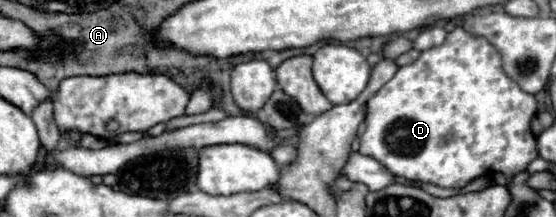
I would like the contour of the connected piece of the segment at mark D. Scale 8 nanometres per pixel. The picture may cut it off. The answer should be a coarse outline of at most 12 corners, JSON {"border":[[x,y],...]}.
{"border":[[455,28],[367,102],[359,152],[463,188],[539,156],[535,96]]}

